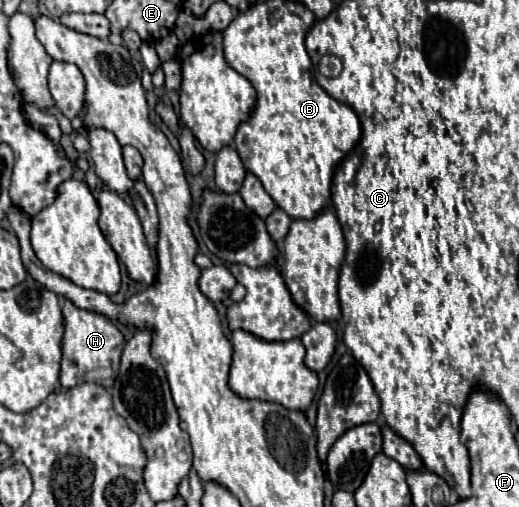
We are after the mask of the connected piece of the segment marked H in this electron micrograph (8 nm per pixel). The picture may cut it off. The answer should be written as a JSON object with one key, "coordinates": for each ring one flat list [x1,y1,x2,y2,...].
{"coordinates":[[62,300,64,314,64,340,62,340,62,374,60,384,64,388,74,388,80,382,96,382,104,388,112,388,122,356,122,348,126,344,118,326,102,314,88,312,76,308,70,300]]}

